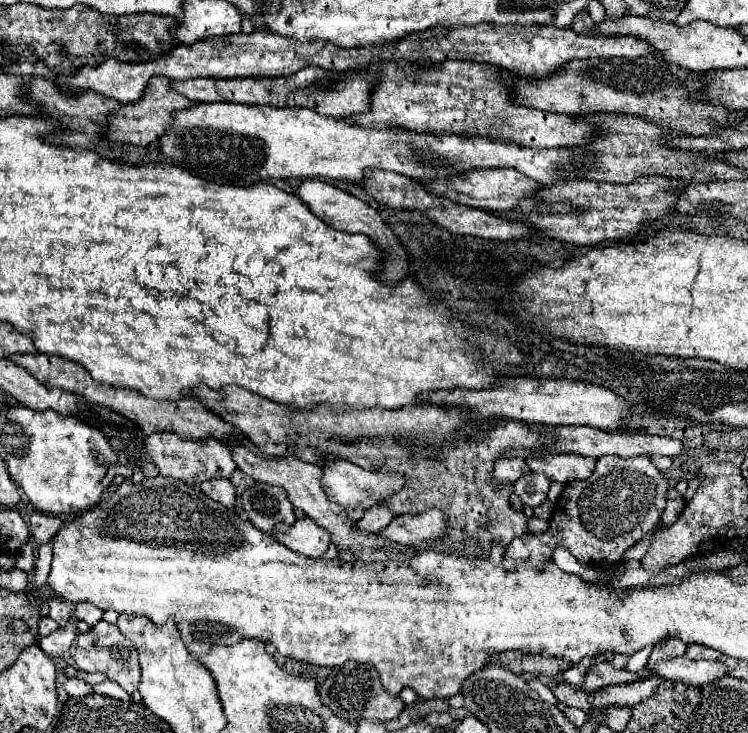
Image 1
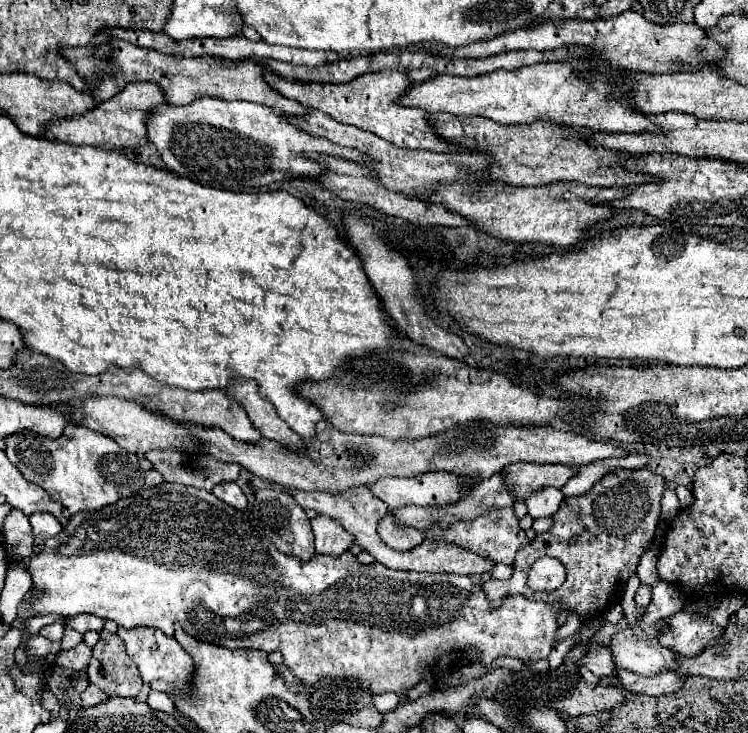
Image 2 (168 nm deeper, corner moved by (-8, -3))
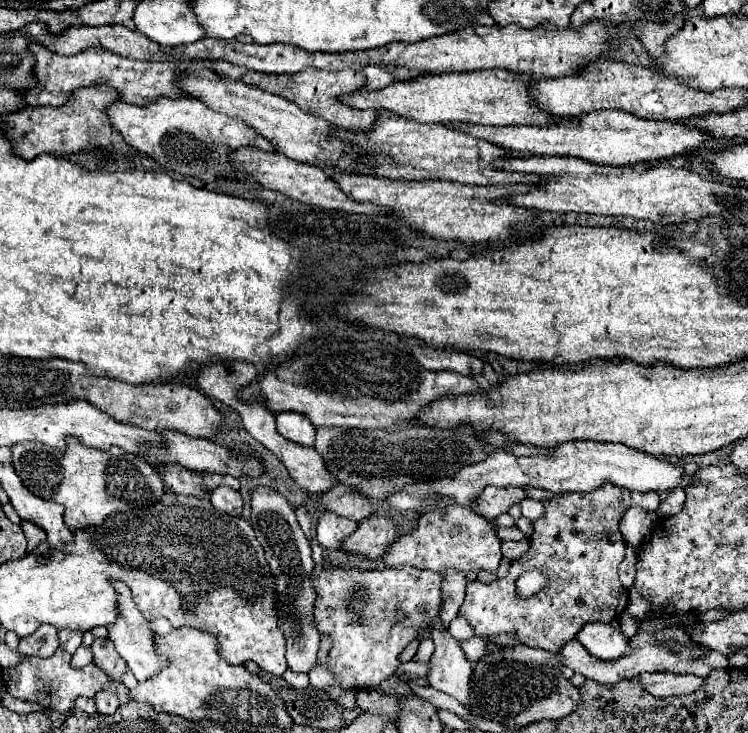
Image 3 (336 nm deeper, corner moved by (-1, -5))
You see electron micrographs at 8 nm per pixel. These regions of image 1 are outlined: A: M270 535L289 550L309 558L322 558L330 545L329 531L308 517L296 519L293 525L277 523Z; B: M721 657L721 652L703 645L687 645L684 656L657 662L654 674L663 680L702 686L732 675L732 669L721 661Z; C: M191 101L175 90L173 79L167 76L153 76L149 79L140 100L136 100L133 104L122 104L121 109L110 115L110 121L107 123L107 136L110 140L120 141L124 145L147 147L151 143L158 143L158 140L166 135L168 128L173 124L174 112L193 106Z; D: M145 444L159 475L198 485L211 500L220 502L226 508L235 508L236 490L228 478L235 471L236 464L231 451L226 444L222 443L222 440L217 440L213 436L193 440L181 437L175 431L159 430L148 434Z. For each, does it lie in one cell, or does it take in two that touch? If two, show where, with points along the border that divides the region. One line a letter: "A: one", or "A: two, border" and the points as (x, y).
A: one
B: two, border (683, 658), (695, 660), (720, 659)
C: one
D: two, border (227, 479), (225, 477), (205, 479), (199, 486)

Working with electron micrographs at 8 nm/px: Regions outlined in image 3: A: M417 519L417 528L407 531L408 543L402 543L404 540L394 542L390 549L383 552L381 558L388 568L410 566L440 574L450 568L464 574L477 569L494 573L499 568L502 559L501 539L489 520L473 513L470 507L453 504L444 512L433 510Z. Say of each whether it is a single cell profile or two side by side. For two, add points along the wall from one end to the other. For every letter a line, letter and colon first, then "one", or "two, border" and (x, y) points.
A: one

